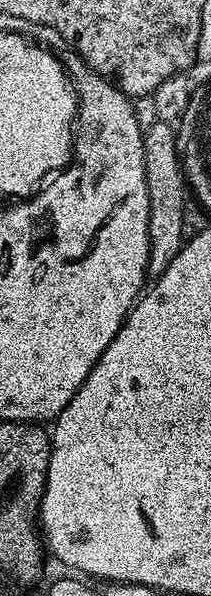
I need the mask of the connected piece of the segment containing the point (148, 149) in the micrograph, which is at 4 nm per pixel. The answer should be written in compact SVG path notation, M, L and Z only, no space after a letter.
M154 120L153 126L146 128L143 133L143 163L145 164L145 182L149 196L149 272L150 278L156 279L175 259L186 240L183 235L183 207L187 200L187 186L182 173L180 155L177 153L176 132L174 126L167 122Z

